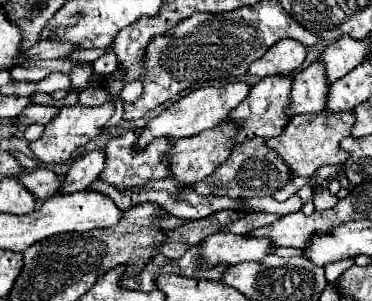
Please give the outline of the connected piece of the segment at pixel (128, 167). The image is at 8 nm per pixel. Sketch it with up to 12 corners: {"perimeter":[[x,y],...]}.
{"perimeter":[[139,130],[111,138],[101,180],[119,190],[169,176],[171,138],[137,148]]}

